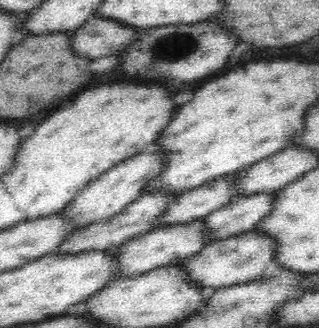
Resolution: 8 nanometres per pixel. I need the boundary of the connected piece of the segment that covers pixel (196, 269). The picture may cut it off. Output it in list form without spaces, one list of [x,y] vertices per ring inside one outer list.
[[[250,231],[236,237],[216,240],[199,250],[195,257],[181,262],[191,281],[209,289],[227,288],[233,285],[250,283],[263,276],[265,269],[276,265],[277,241],[265,233]]]

